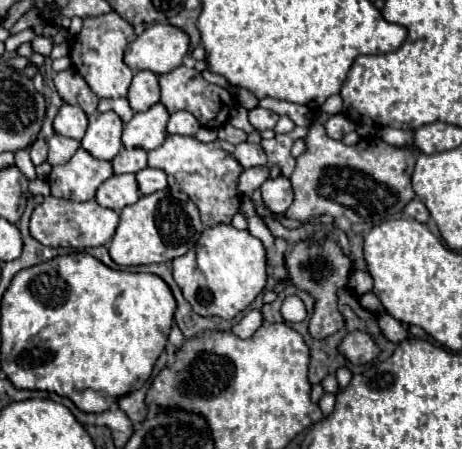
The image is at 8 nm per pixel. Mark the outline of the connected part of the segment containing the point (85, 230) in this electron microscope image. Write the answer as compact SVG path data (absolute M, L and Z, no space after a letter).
M47 196L45 202L33 210L31 236L39 240L43 246L53 246L53 248L61 246L61 248L81 250L89 246L103 246L105 242L109 242L111 236L115 234L117 224L119 224L119 214L99 206L95 200L87 200L79 204L73 200Z

